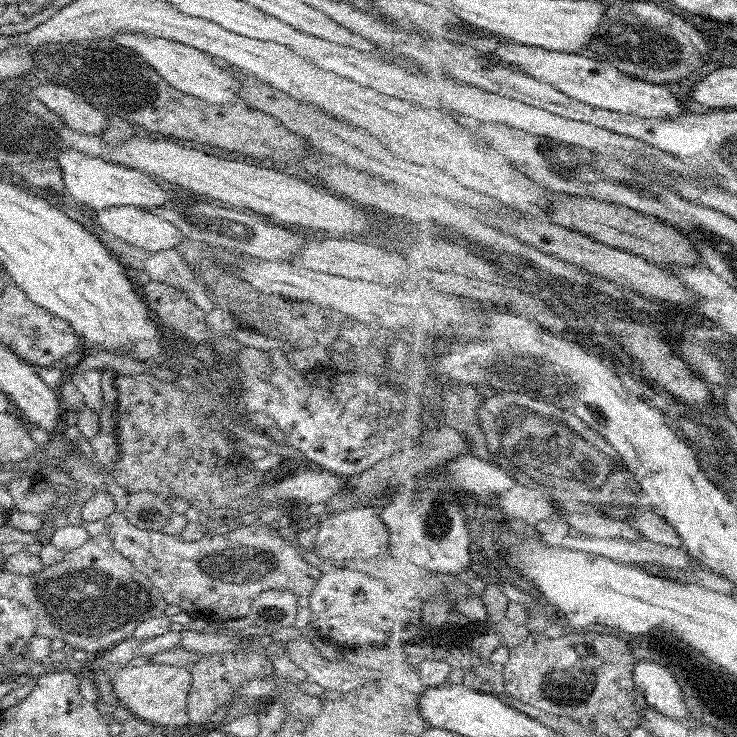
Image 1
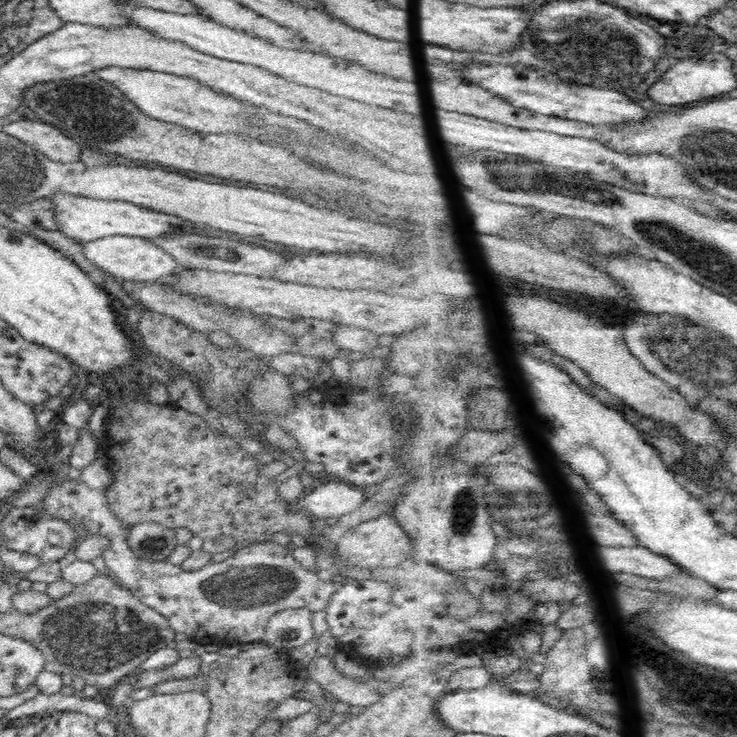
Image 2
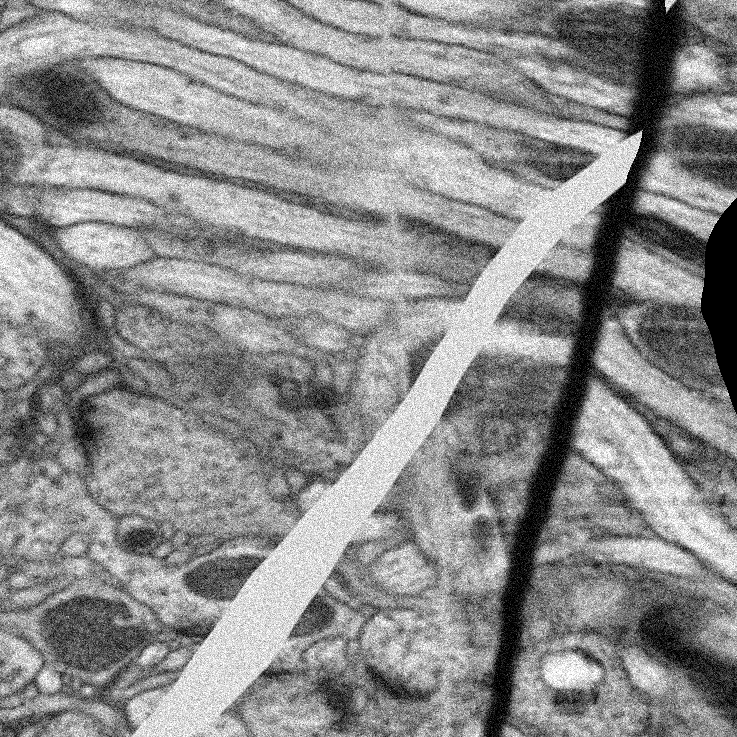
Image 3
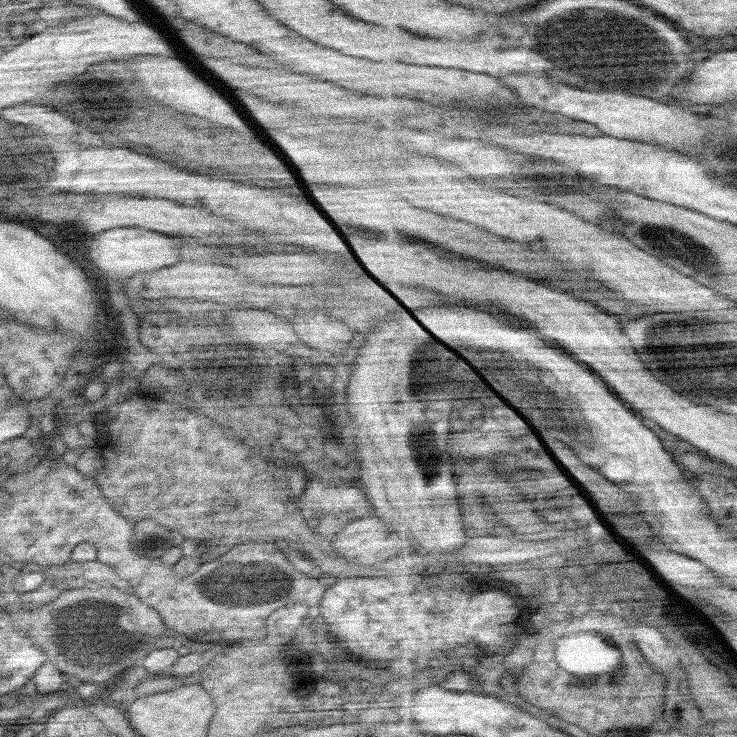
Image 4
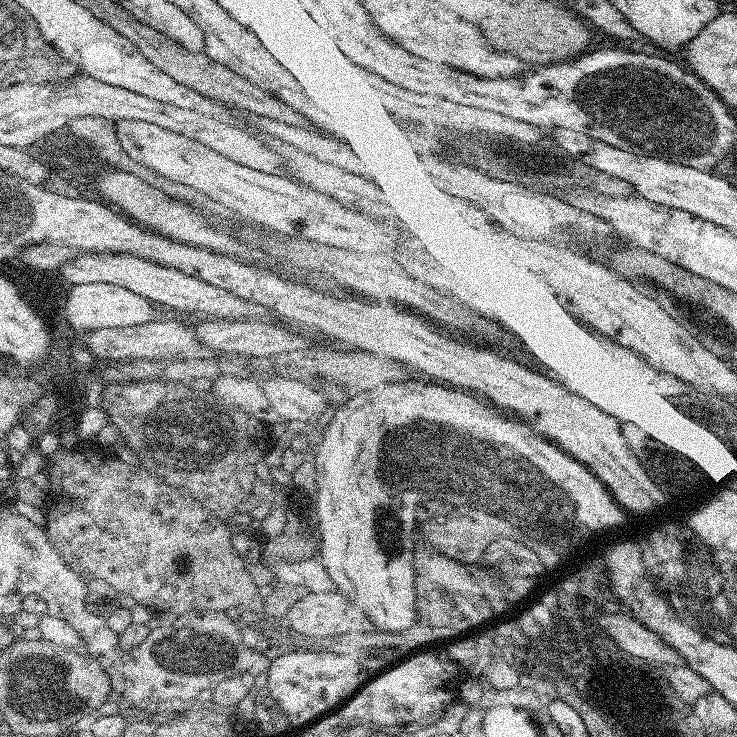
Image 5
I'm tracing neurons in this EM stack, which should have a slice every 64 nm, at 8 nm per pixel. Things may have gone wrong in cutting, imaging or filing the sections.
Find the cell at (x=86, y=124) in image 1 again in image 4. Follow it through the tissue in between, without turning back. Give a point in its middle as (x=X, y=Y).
(x=35, y=116)

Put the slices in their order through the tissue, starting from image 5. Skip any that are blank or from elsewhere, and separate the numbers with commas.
5, 4, 3, 2, 1

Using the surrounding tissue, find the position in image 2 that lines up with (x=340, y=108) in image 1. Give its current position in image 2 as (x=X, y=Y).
(x=323, y=122)

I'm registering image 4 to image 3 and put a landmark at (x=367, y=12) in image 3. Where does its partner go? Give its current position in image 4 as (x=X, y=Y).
(x=371, y=35)

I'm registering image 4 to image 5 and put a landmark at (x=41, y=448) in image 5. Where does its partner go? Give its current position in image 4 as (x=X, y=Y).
(x=85, y=395)

